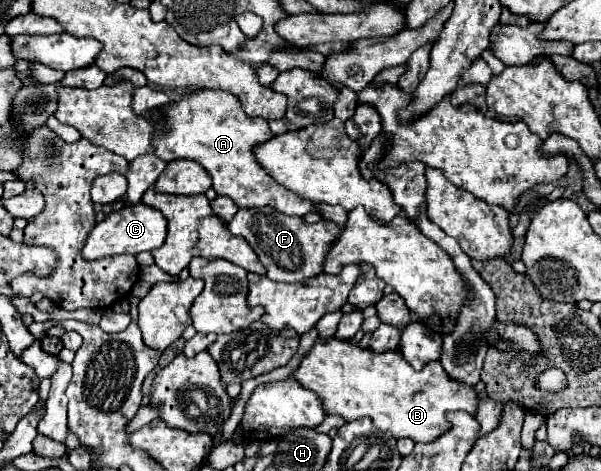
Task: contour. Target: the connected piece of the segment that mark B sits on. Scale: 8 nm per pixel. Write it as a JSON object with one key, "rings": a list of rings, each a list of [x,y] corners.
{"rings":[[[337,336],[317,338],[291,376],[319,394],[327,414],[339,414],[345,422],[367,416],[381,432],[415,442],[431,442],[443,434],[449,428],[445,420],[447,412],[467,410],[475,414],[477,408],[473,386],[451,380],[439,362],[429,362],[421,370],[413,370],[397,350],[377,354],[375,350],[361,348],[359,342],[353,344]]]}

